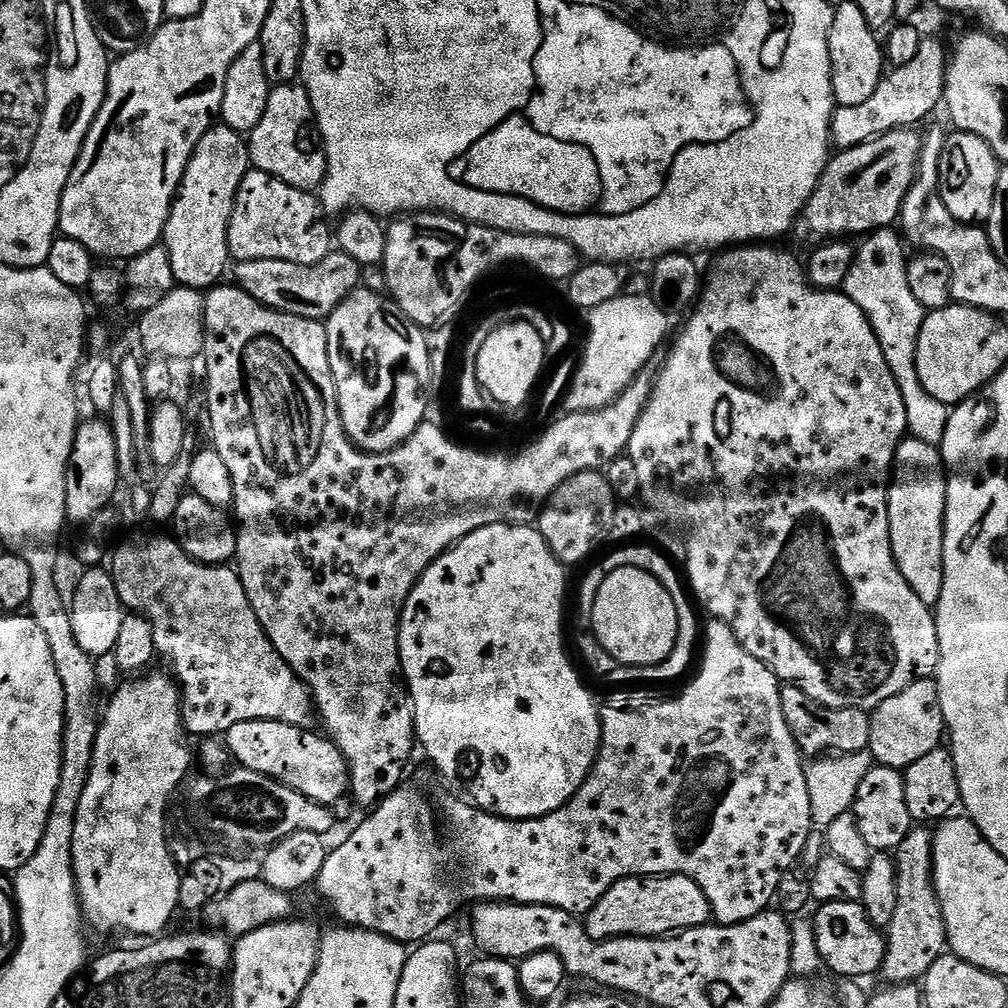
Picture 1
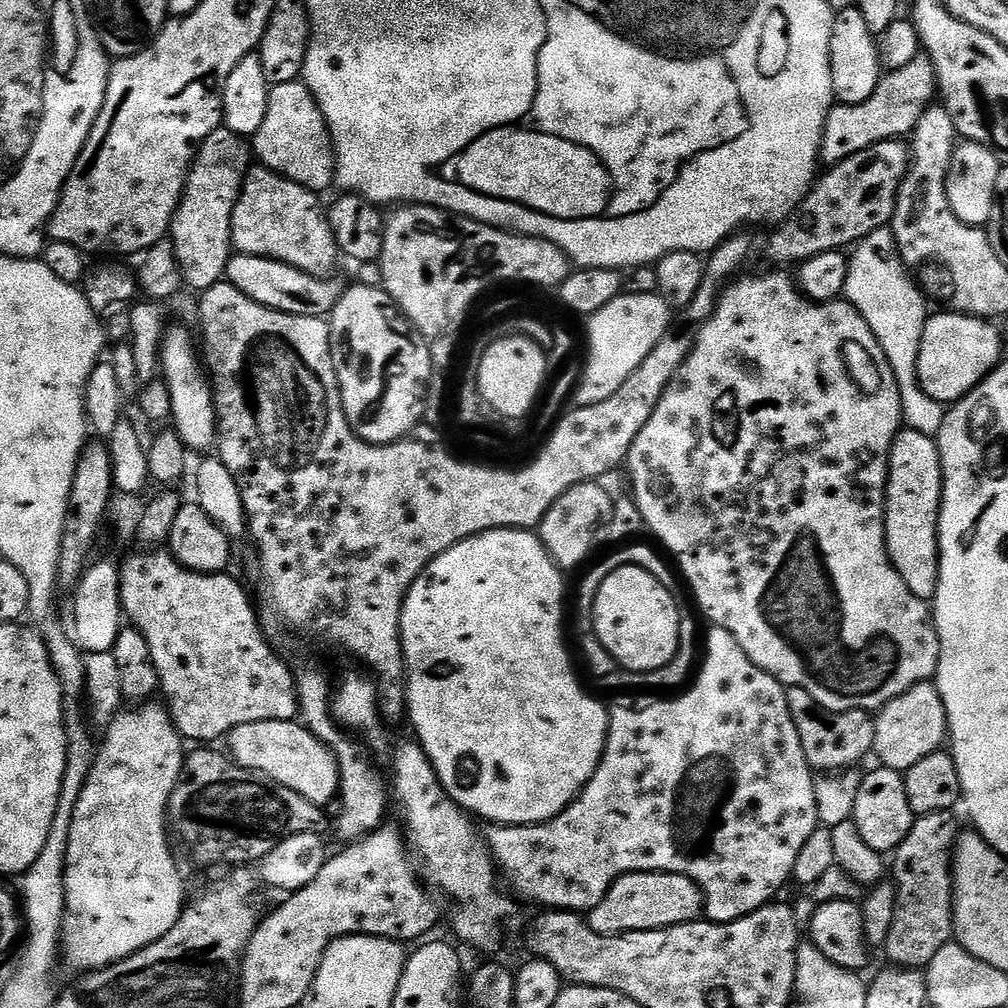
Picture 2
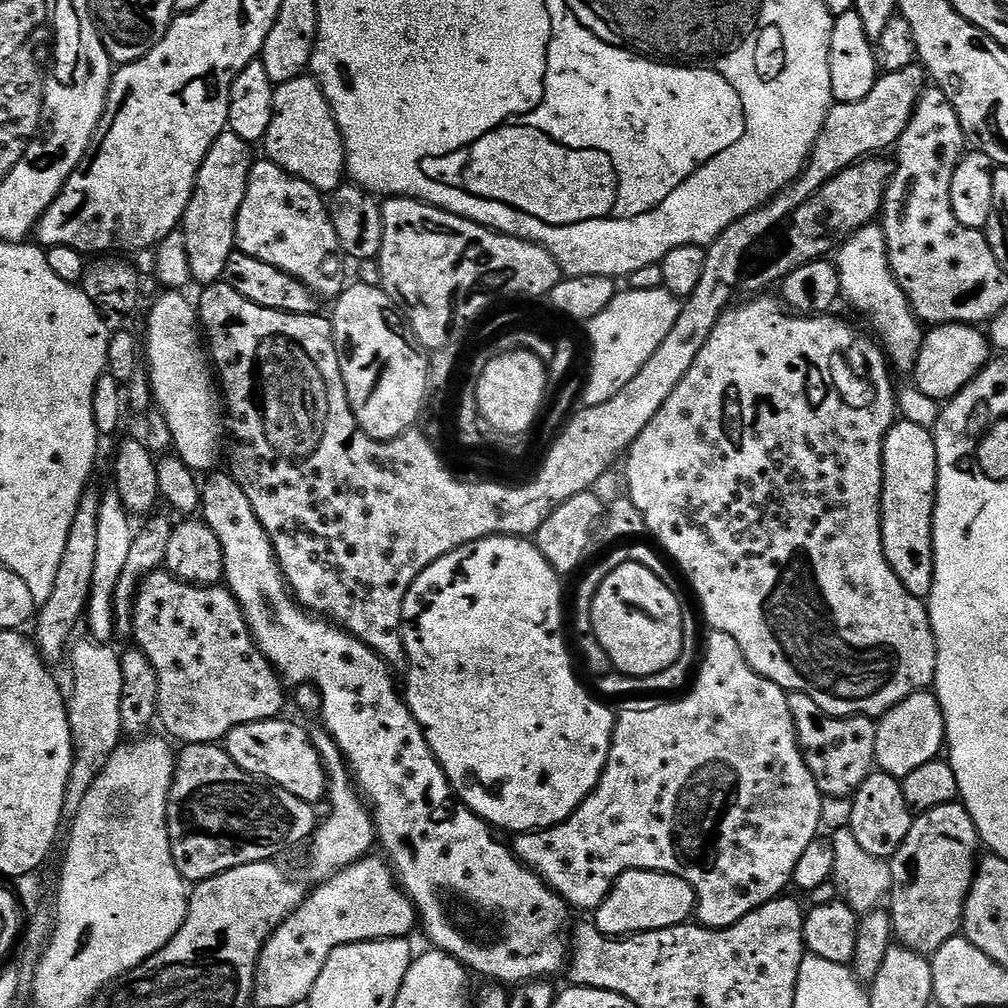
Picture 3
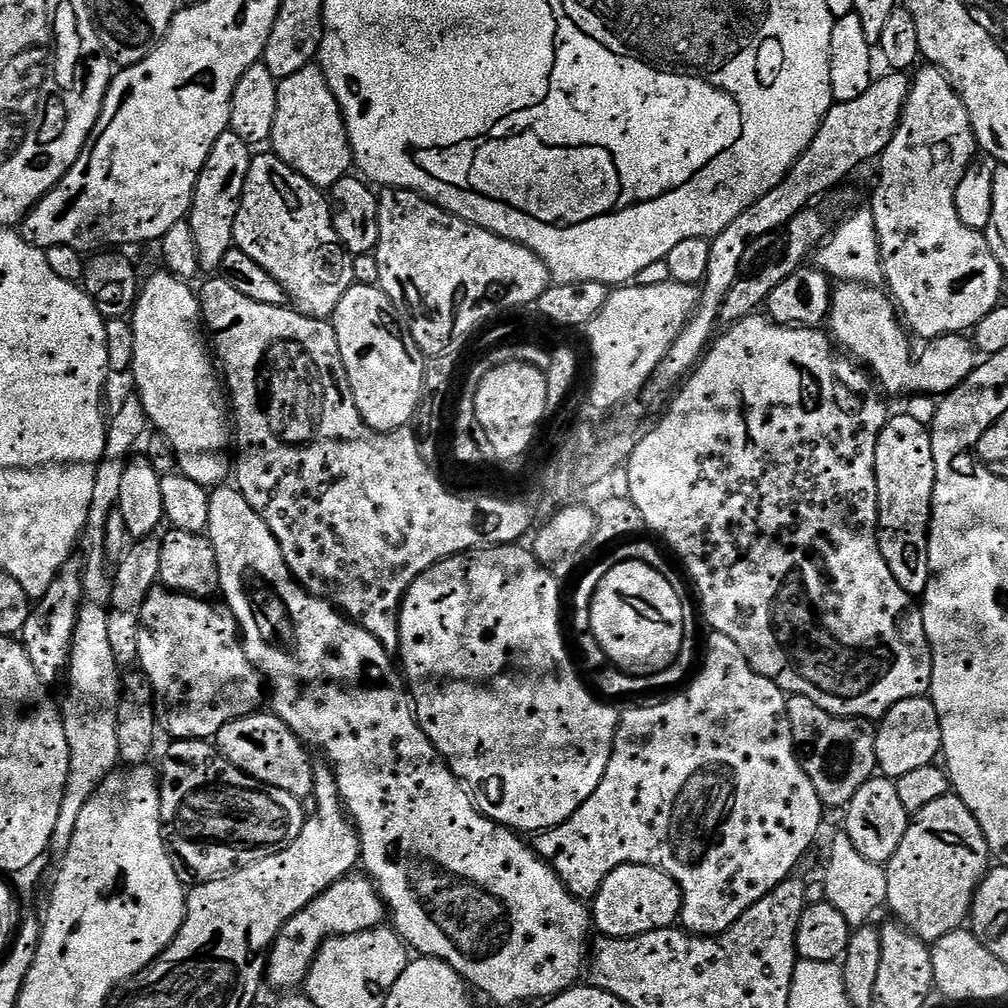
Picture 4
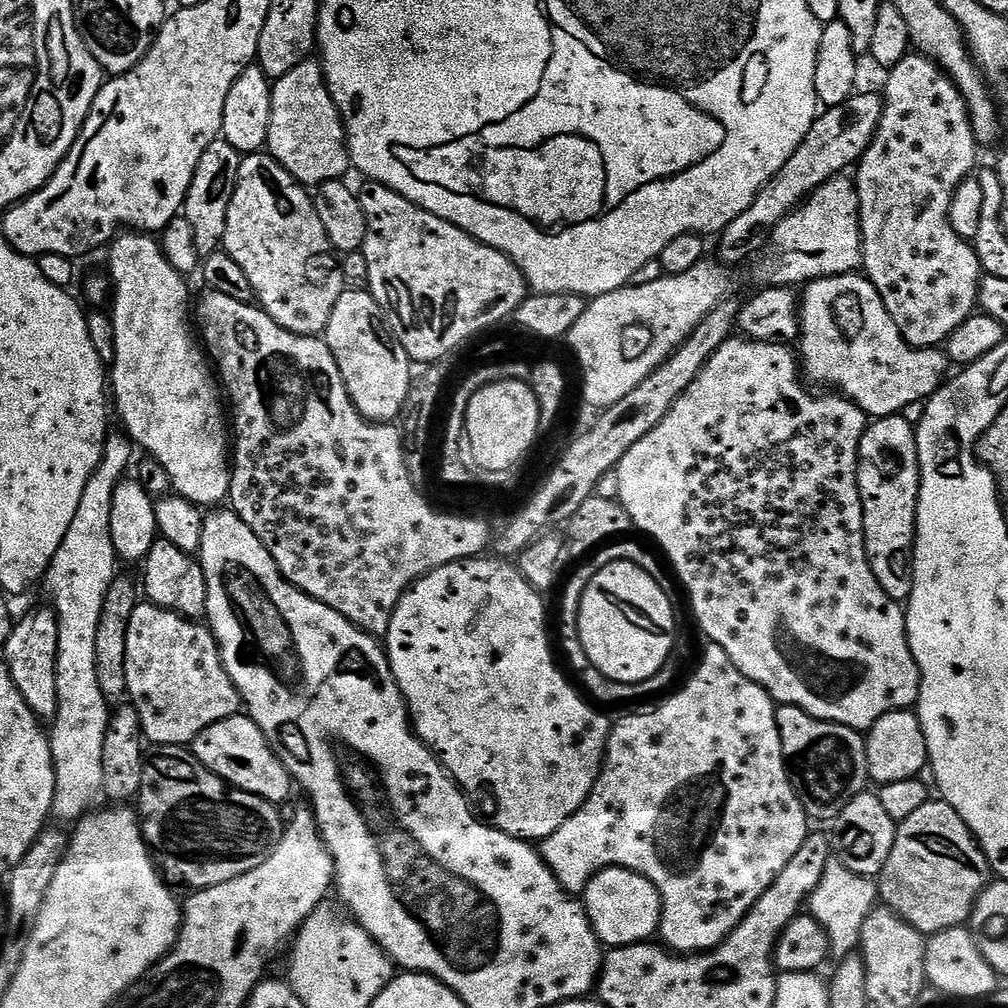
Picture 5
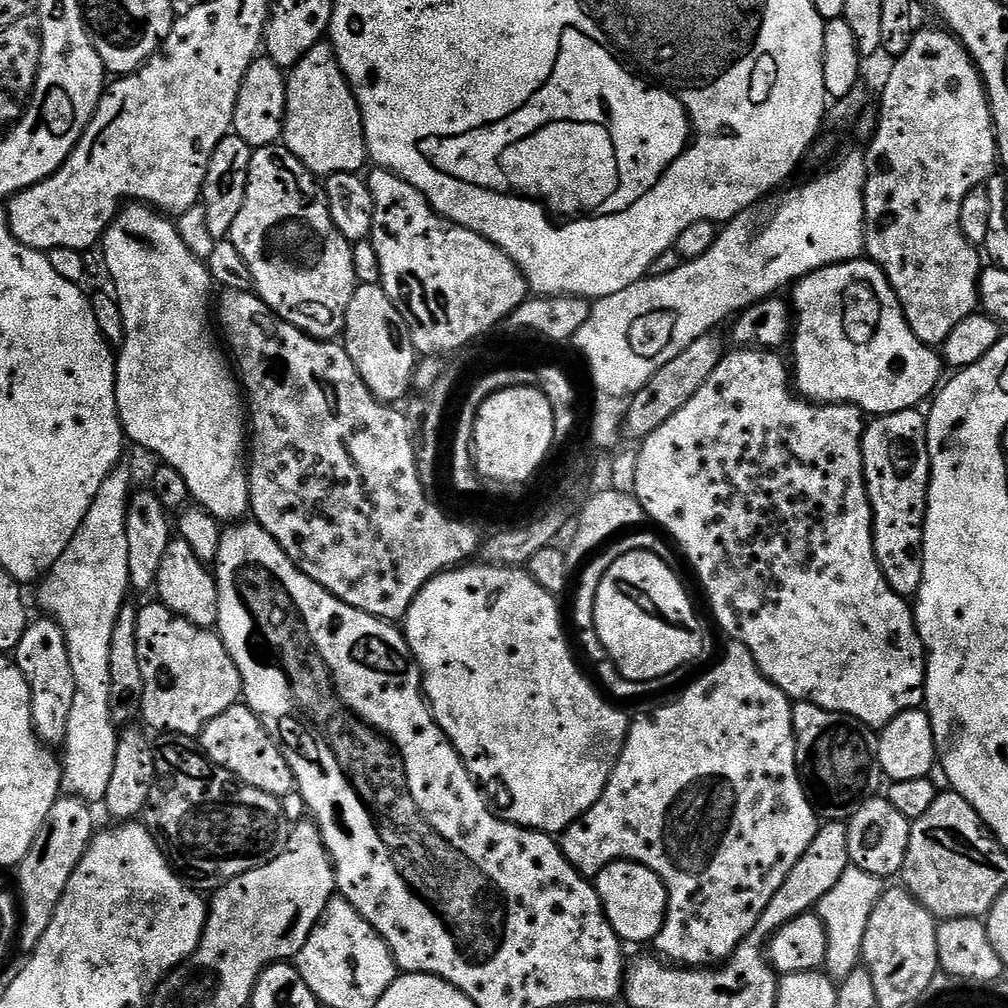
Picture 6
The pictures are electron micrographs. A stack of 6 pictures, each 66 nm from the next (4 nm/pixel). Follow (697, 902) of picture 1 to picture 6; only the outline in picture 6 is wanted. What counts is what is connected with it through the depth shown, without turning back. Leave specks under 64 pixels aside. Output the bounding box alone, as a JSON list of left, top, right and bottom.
[595,860,670,945]

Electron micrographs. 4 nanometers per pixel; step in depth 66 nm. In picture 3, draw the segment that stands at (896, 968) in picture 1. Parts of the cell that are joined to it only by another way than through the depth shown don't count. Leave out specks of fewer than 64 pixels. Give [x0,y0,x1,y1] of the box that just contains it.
[890,803,981,958]

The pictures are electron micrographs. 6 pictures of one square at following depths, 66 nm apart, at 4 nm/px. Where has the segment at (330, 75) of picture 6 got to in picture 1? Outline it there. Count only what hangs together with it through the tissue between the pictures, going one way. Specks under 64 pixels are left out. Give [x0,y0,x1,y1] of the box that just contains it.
[247,83,328,193]

